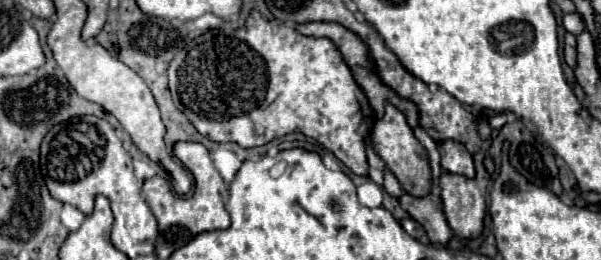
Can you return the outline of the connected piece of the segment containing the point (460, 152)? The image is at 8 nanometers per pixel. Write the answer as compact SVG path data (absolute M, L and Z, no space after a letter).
M446 140L438 144L438 152L442 156L442 168L452 174L462 174L468 178L474 178L474 162L466 146L462 142Z

